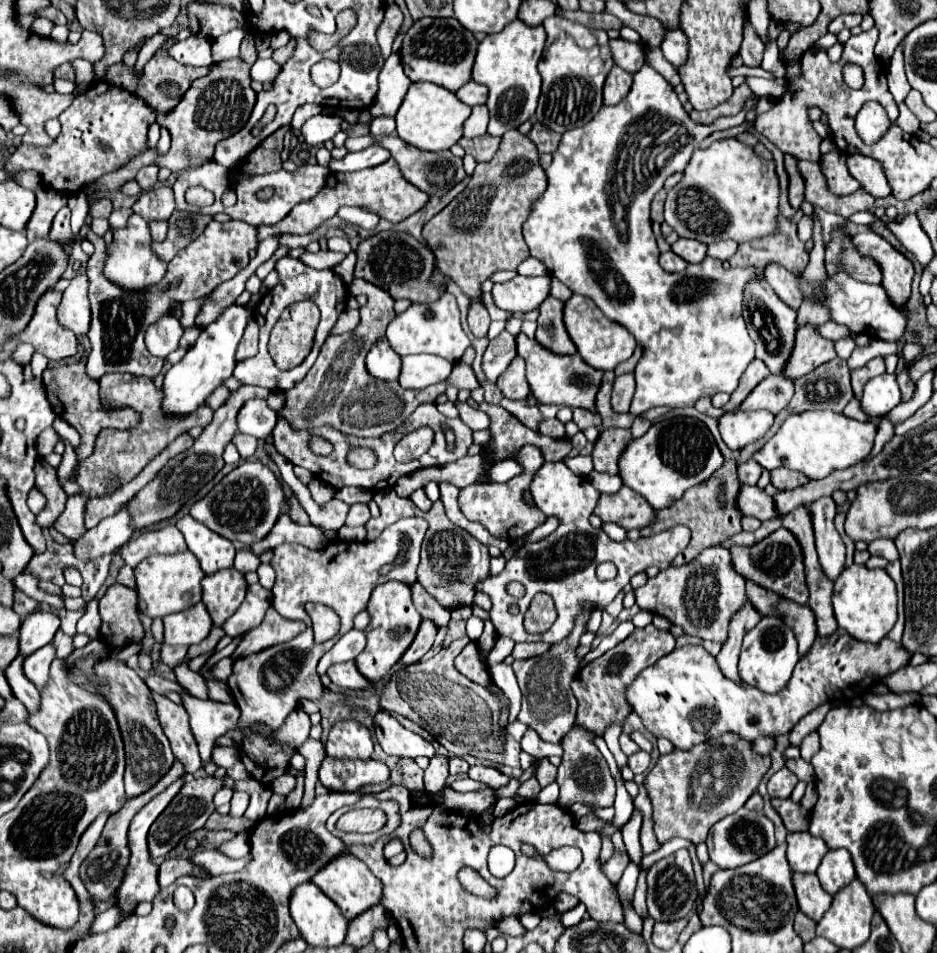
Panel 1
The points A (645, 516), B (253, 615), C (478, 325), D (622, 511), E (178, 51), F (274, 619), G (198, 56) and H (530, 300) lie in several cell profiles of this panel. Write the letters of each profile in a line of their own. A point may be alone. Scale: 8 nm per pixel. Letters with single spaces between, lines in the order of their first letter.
A D
B
C
E G
F
H

